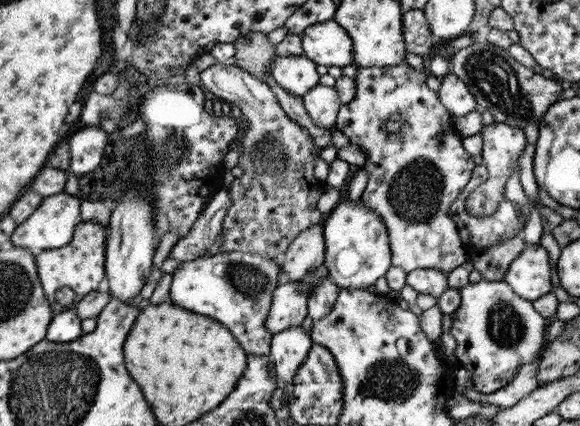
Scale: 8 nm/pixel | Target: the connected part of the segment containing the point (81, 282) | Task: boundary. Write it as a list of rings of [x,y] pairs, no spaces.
[[[82,221],[71,243],[63,248],[44,250],[36,256],[36,266],[41,269],[41,286],[45,285],[45,293],[49,293],[49,306],[53,305],[53,314],[69,311],[89,293],[101,289],[101,279],[105,277],[106,270],[103,263],[107,263],[105,231],[99,223]]]

